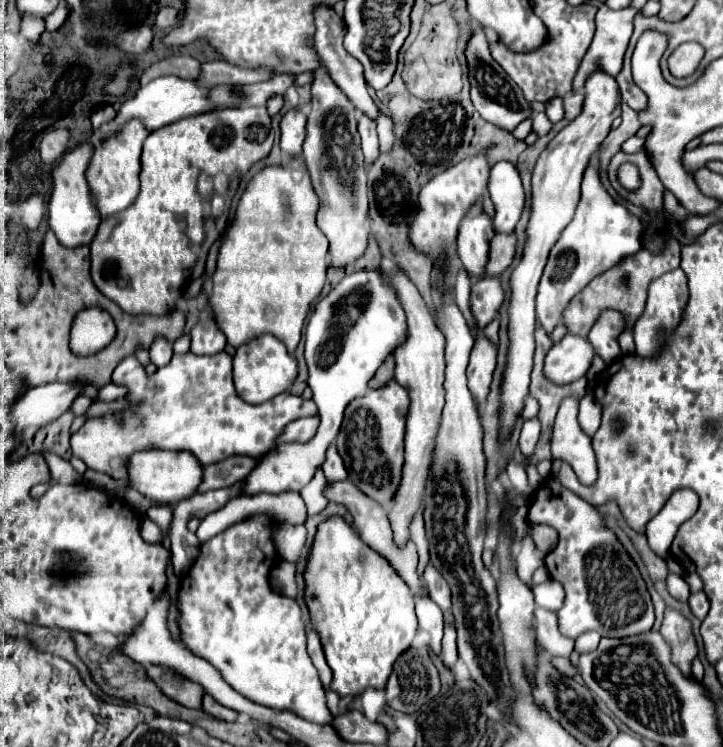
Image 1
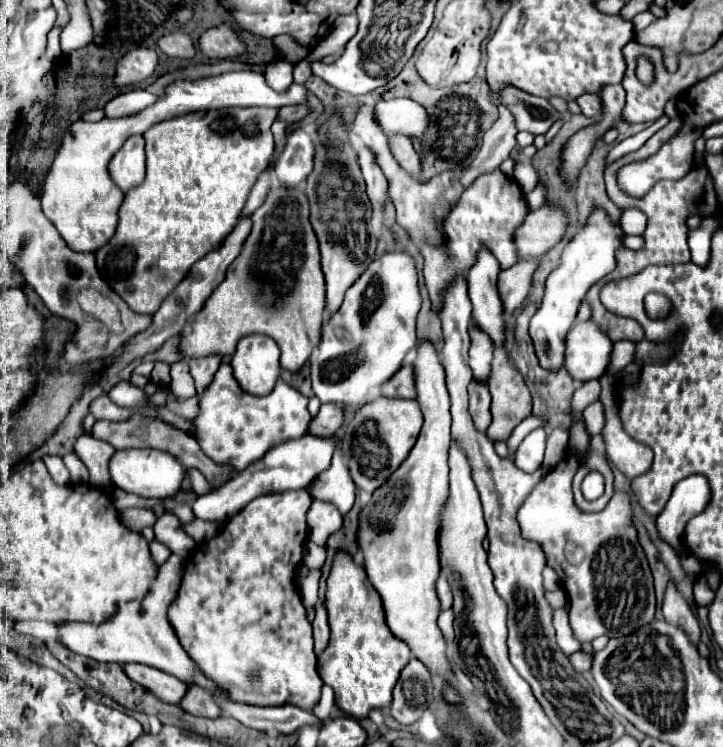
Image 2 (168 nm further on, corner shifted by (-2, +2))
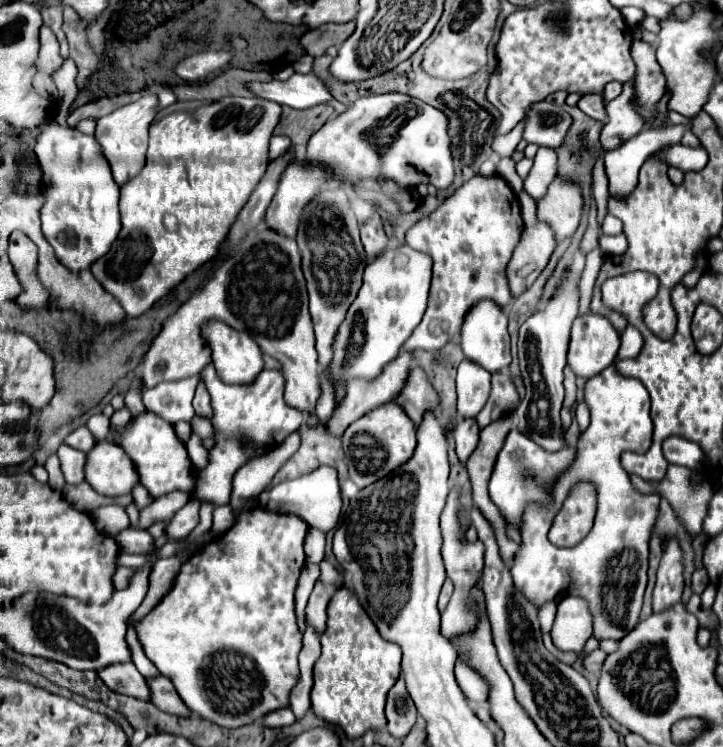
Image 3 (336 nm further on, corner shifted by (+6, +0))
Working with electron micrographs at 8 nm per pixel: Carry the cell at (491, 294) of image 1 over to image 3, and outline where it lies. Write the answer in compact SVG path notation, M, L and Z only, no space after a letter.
M522 190L518 194L518 200L520 200L522 218L524 218L524 232L522 232L522 238L520 238L516 250L514 250L512 260L508 262L508 268L506 268L508 288L510 288L510 292L512 292L514 298L518 298L524 290L528 290L532 286L532 282L538 278L538 274L542 272L542 268L548 264L548 258L554 252L554 248L556 248L556 240L554 240L554 234L550 232L550 228L546 224L542 224L542 222L536 220L536 202L534 202L534 198L530 198L526 194L526 190Z

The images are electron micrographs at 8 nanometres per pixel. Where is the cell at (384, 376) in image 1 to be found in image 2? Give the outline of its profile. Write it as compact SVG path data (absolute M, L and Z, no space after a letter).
M402 366L388 382L382 384L382 396L386 398L416 398L414 390L414 368L412 366Z

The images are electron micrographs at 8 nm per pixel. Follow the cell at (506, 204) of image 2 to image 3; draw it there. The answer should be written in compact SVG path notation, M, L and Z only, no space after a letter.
M476 174L430 214L424 214L408 232L406 244L432 258L432 286L428 308L422 322L414 328L404 350L440 350L462 326L464 314L484 298L496 300L500 306L512 302L506 282L506 264L520 240L524 222L520 218L520 202L502 176Z

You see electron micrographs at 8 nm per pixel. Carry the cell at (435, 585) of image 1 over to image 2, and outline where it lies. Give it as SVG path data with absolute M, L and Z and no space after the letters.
M444 576L438 578L436 588L438 588L438 598L442 602L442 610L448 610L452 606L452 594L450 594L450 586L448 586L448 582L446 582Z

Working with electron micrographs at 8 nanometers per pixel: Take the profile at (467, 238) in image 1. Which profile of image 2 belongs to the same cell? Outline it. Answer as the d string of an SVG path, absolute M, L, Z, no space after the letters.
M482 248L478 252L476 264L468 272L468 292L472 300L472 320L484 334L490 336L492 344L504 346L506 342L506 322L504 322L504 306L500 302L500 294L496 288L500 266L496 258Z

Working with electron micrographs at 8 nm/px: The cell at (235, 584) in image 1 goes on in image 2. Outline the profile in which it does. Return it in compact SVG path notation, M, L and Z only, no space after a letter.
M294 490L294 492L280 492L280 494L266 494L262 498L256 498L254 502L246 504L244 510L240 510L234 518L230 518L222 530L198 544L194 548L194 554L186 560L184 566L184 576L182 576L182 584L180 590L174 598L174 602L168 608L168 622L174 628L182 648L186 650L186 654L194 660L194 664L198 666L198 670L202 674L206 674L206 678L212 678L216 686L222 686L222 690L226 690L230 694L232 702L242 702L242 704L250 704L250 706L282 706L282 704L294 704L302 710L312 710L314 702L318 702L320 698L320 688L322 688L322 678L318 676L318 660L314 654L314 642L312 642L312 626L306 620L306 610L302 606L300 594L296 590L294 584L294 574L302 564L302 552L304 552L304 544L306 544L306 512L310 508L310 494L306 490Z

